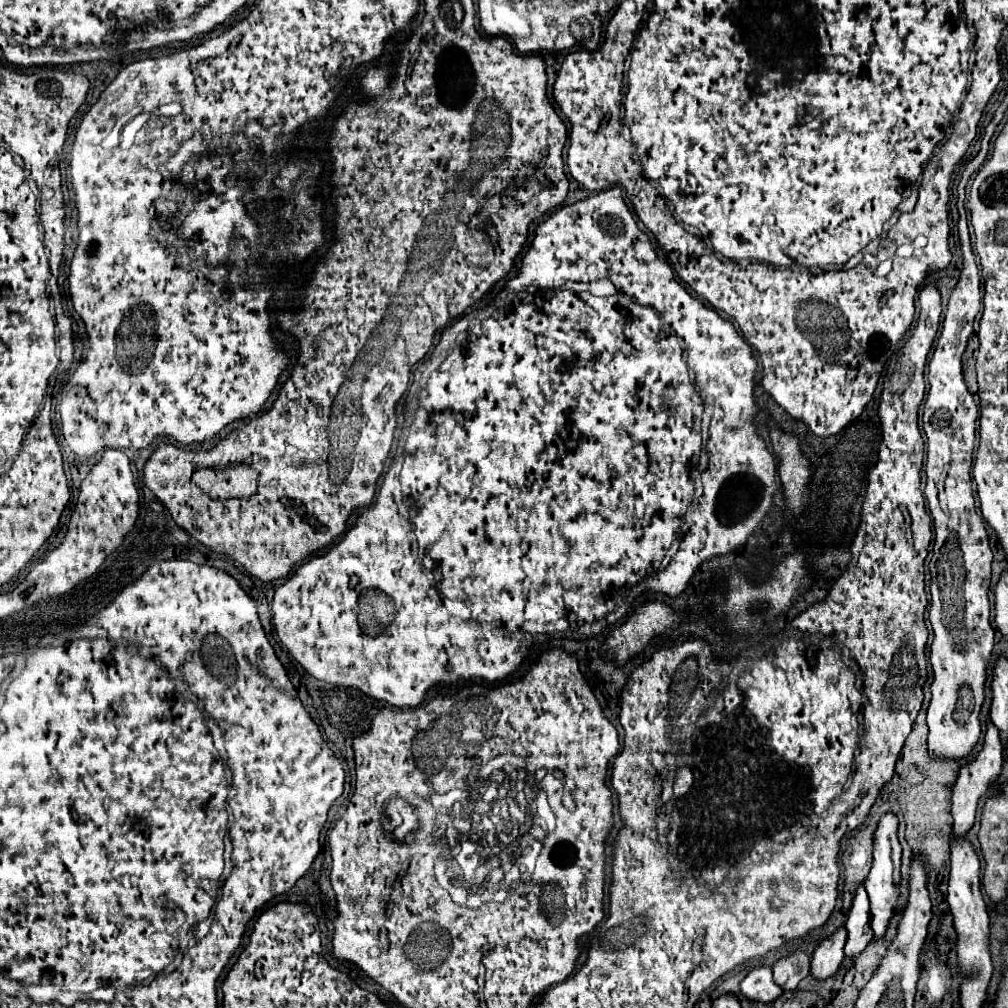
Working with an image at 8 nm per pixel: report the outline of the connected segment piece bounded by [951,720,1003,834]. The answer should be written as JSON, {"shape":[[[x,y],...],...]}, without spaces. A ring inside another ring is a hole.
{"shape":[[[987,720],[987,732],[985,732],[985,740],[981,750],[959,768],[957,780],[953,784],[953,796],[951,796],[951,804],[953,804],[953,832],[955,834],[965,834],[971,830],[973,822],[975,822],[975,810],[977,810],[977,802],[979,798],[989,790],[991,782],[999,776],[1001,772],[1001,764],[1003,764],[1003,746],[999,740],[999,730],[997,726]]]}

